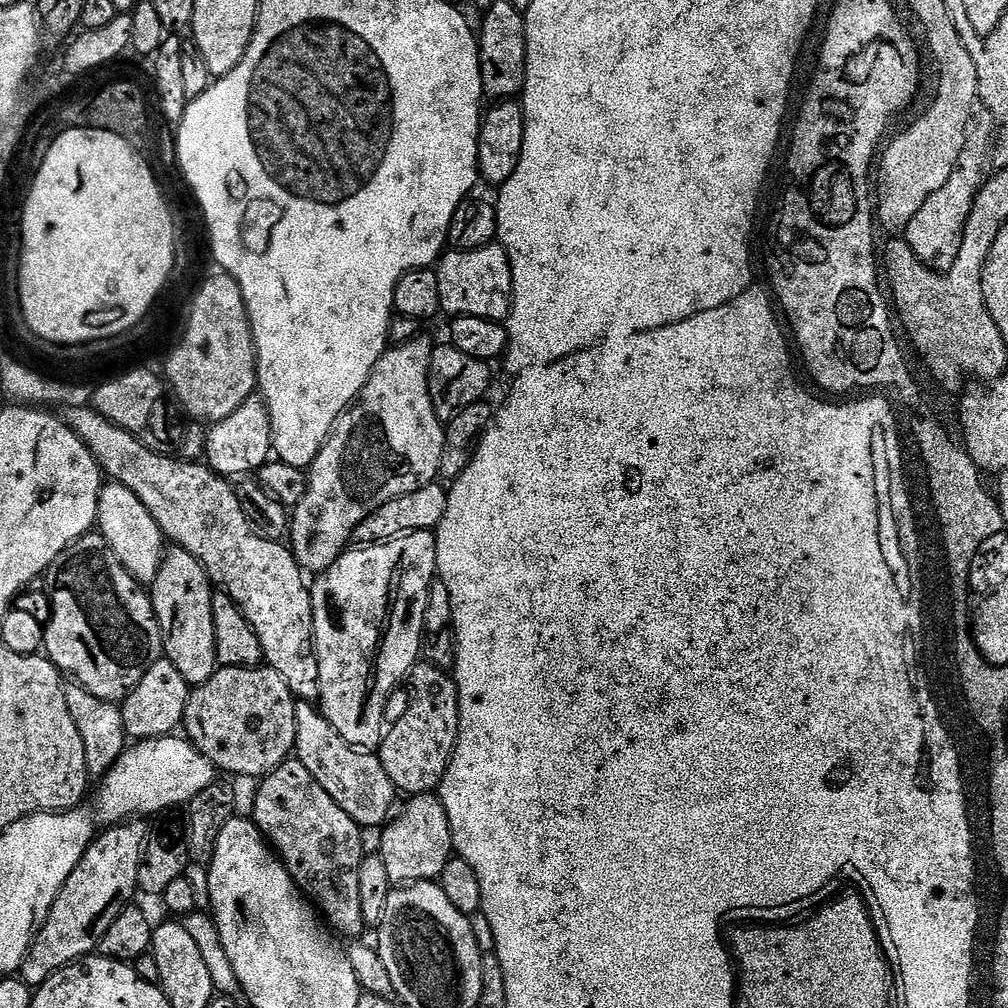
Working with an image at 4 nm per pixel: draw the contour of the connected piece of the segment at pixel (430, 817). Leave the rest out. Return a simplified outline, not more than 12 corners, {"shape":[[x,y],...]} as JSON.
{"shape":[[439,795],[414,796],[379,833],[396,886],[435,881],[454,856]]}

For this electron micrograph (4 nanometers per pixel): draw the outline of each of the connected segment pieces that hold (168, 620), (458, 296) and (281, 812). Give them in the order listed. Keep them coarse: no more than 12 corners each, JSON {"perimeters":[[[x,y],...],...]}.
{"perimeters":[[[189,555],[150,585],[163,659],[190,686],[218,667],[213,585]],[[500,243],[445,251],[441,313],[507,321],[512,271]],[[285,760],[250,813],[297,889],[348,936],[364,924],[360,825]]]}

